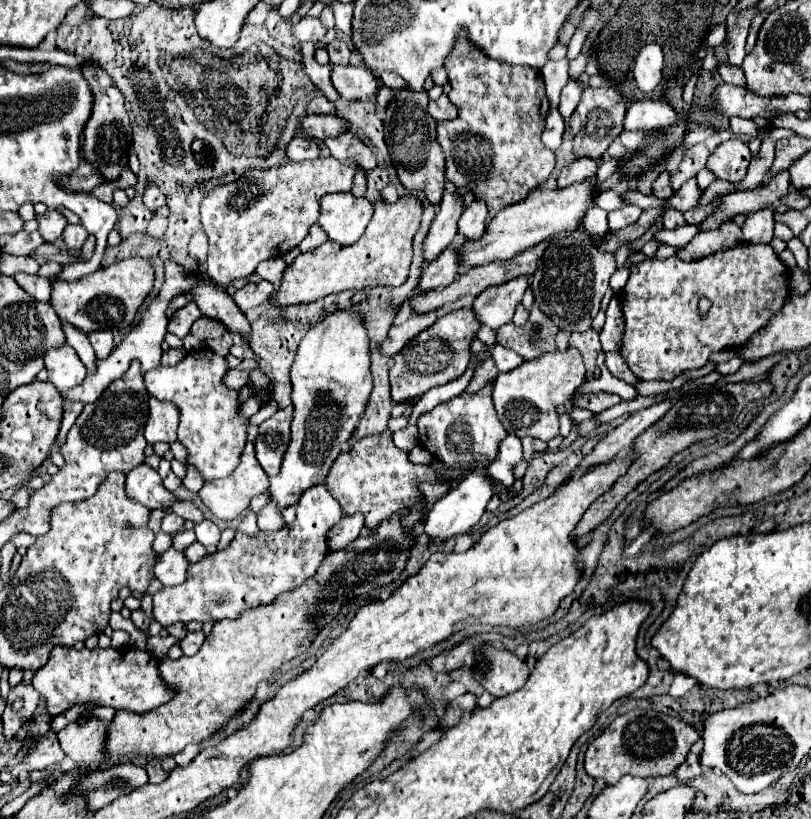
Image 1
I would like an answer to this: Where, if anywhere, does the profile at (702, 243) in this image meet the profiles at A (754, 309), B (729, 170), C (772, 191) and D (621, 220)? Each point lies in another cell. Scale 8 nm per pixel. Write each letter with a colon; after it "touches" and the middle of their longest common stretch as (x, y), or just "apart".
A: touches (707, 255)
B: apart
C: touches (716, 227)
D: apart

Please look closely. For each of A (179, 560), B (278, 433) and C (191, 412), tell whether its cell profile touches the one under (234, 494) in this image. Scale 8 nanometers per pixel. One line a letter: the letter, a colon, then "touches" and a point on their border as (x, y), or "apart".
A: apart
B: touches (258, 462)
C: touches (233, 469)

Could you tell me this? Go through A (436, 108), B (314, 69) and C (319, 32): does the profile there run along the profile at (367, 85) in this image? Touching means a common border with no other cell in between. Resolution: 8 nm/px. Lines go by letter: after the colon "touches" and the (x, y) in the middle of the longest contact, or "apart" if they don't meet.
A: apart
B: touches (332, 82)
C: apart

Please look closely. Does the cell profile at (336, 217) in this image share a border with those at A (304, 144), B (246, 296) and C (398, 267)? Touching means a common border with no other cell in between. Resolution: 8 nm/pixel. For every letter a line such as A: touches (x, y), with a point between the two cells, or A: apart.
A: apart
B: apart
C: touches (359, 237)

